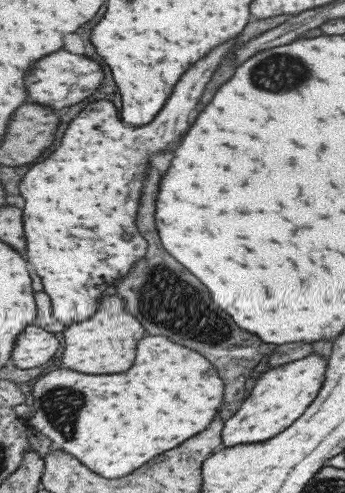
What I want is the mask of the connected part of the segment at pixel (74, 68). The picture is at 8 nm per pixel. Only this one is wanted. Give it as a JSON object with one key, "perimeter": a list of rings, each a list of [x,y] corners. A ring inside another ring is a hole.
{"perimeter":[[[60,50],[56,54],[50,54],[48,58],[44,58],[44,62],[40,62],[40,66],[36,66],[36,70],[32,70],[32,74],[28,74],[28,90],[32,90],[32,100],[40,102],[44,106],[54,106],[54,108],[64,108],[64,106],[72,106],[78,104],[82,100],[86,100],[88,96],[96,94],[100,84],[104,82],[104,70],[102,64],[88,58],[88,56],[80,56],[80,54],[72,54],[68,50]]]}

